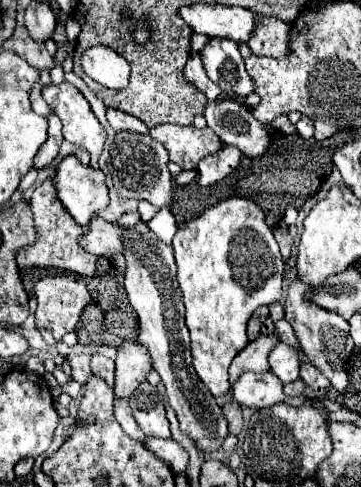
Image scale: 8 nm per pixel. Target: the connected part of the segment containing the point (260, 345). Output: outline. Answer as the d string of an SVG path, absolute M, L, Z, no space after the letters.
M269 334L269 336L259 336L257 340L249 342L231 362L229 366L229 382L233 384L243 372L267 372L269 364L269 352L273 350L273 346L277 344L277 336Z

